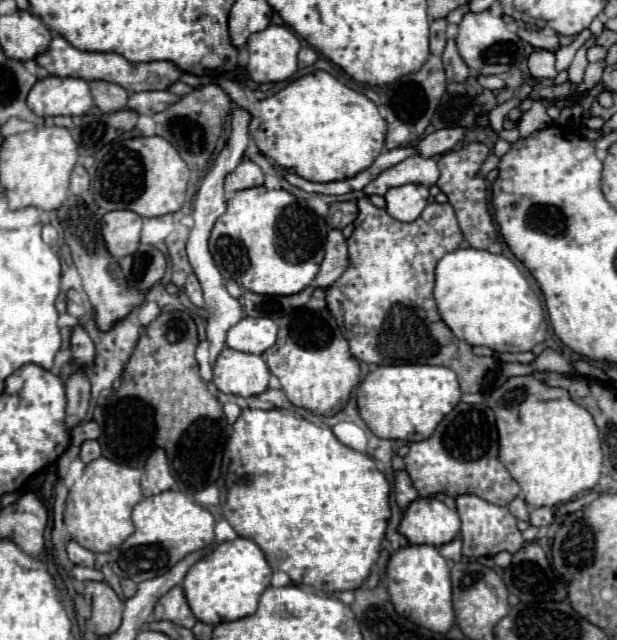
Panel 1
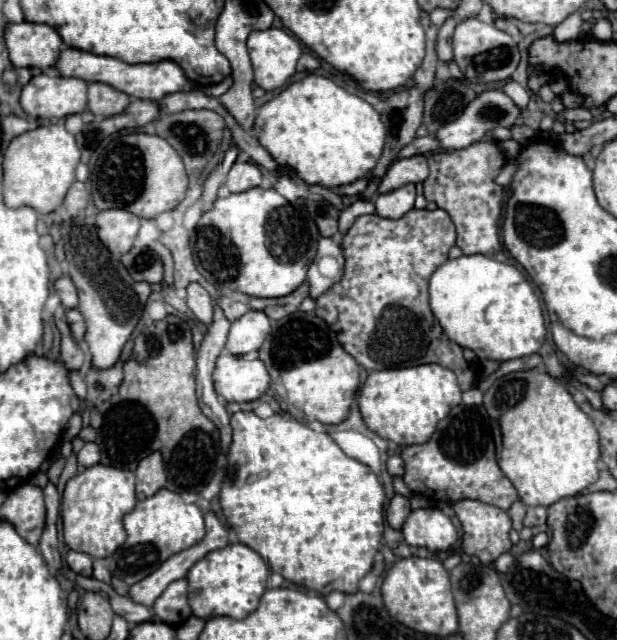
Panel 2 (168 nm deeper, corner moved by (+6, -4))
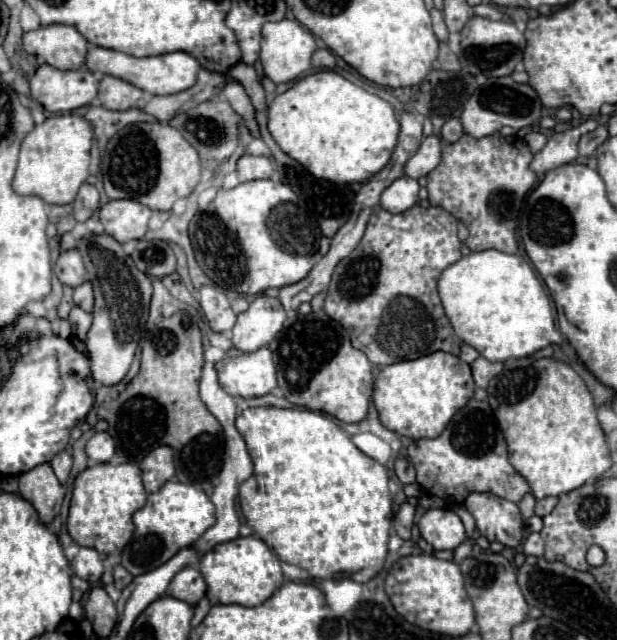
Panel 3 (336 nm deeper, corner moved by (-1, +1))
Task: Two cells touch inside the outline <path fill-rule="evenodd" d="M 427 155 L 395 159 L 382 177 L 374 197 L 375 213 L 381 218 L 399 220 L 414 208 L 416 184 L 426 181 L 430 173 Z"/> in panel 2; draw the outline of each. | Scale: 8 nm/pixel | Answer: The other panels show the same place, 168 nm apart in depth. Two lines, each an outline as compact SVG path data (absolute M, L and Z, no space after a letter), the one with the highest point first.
M421 155L402 160L395 159L389 165L386 175L380 180L377 195L393 192L406 184L424 183L430 173L427 157L427 155Z
M406 184L406 186L401 186L393 192L375 195L373 200L376 206L375 213L381 218L399 220L414 208L416 196L414 184Z

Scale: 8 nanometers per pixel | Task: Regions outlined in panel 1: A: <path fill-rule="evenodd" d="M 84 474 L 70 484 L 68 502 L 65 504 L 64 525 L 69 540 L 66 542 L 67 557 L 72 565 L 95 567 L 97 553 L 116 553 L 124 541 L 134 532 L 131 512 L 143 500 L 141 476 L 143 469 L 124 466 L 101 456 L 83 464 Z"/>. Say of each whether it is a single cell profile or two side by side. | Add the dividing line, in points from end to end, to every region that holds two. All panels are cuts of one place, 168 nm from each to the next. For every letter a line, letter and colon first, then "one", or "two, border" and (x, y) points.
A: two, border (69, 540), (73, 539), (96, 553)

